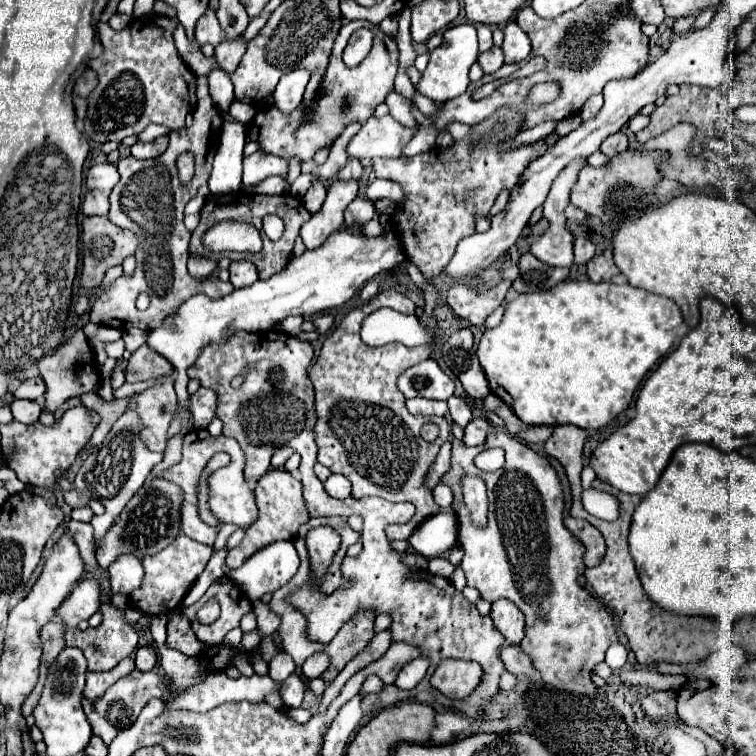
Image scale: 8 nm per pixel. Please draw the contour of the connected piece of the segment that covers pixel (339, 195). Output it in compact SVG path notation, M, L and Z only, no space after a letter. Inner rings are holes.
M334 179L320 211L316 211L310 217L310 221L306 221L300 229L300 237L308 249L320 247L328 239L330 233L334 233L342 227L342 223L344 223L342 213L348 207L348 203L356 197L356 193L358 193L356 181Z

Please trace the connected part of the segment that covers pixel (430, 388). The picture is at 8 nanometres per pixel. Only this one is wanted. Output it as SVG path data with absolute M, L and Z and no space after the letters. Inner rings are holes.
M426 359L400 375L398 389L408 399L426 397L446 401L450 395L454 395L454 381L438 367L434 359Z

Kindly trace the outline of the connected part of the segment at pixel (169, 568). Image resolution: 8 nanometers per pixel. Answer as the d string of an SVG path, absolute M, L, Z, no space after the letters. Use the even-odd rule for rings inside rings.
M180 533L166 549L162 549L160 553L156 553L152 557L142 559L144 579L142 579L140 589L134 589L130 593L132 607L138 609L144 615L150 615L150 617L172 613L182 603L182 599L186 597L190 585L193 585L197 580L209 559L210 546L194 541Z

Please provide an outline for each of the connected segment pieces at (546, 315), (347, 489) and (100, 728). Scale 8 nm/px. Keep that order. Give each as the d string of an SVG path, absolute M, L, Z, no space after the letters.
M568 279L540 293L518 295L518 299L508 303L500 325L484 331L478 345L478 359L490 383L490 391L526 425L576 425L580 429L600 429L628 409L640 381L674 345L674 329L682 321L676 303L644 289L630 287L628 283L614 285Z
M330 475L324 481L324 489L334 499L346 499L352 495L352 485L344 475Z
M134 669L128 677L116 681L100 701L96 703L88 703L88 701L82 701L84 705L84 713L88 717L88 723L92 725L92 731L94 735L98 735L104 745L110 745L110 741L126 727L134 725L136 717L140 715L140 711L144 709L144 705L148 703L148 699L152 697L162 697L162 695L168 695L170 689L168 689L168 681L156 673L140 673L138 669Z

